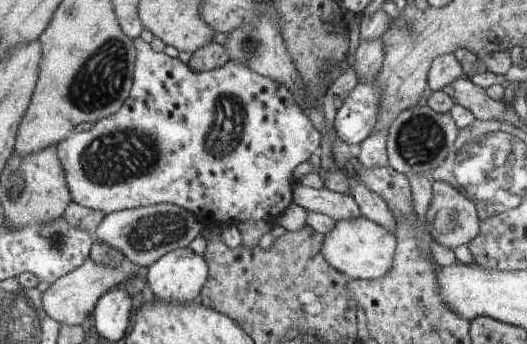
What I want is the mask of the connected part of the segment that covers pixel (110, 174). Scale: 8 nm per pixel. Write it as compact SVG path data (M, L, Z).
M142 38L136 39L136 49L139 52L136 60L136 89L131 89L130 96L123 107L114 115L108 115L93 124L92 129L85 132L77 132L73 137L59 141L58 157L62 162L67 178L67 185L71 193L71 201L78 205L101 211L104 215L120 211L153 206L156 204L174 204L182 209L187 209L195 214L206 227L214 225L237 225L244 222L267 221L278 215L292 203L292 173L302 163L308 161L310 155L320 147L322 133L316 129L311 118L304 109L298 105L298 101L290 90L280 85L274 79L264 77L239 62L230 60L222 67L196 72L182 62L178 57L168 56L165 52L157 52L152 46L144 42Z

